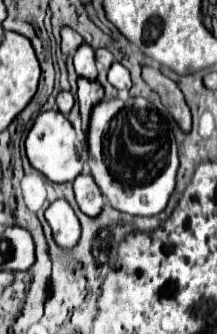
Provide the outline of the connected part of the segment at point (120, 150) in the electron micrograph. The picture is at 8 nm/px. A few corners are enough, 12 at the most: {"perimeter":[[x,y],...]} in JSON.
{"perimeter":[[144,98],[92,108],[102,196],[156,216],[176,186],[168,120]]}

